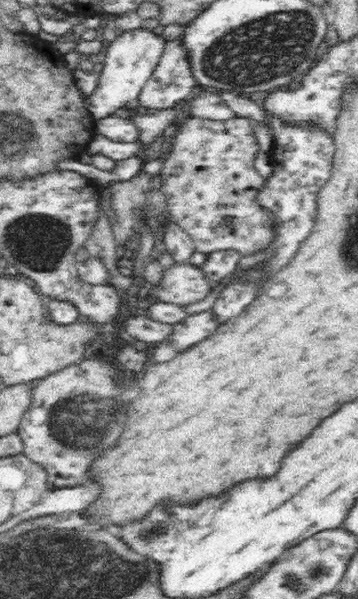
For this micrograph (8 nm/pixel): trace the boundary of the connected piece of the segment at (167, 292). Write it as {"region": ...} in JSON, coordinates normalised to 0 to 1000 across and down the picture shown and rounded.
{"region":[[[489,439],[458,451],[455,466],[441,477],[425,481],[422,492],[453,504],[520,513],[525,508],[570,501],[589,487],[595,479],[561,446],[531,439]]]}

